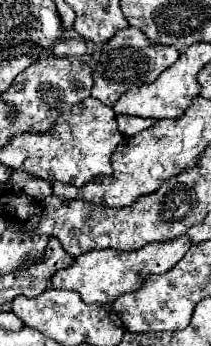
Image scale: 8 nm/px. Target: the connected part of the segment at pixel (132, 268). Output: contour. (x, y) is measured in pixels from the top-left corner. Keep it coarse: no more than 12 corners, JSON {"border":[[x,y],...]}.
{"border":[[183,234],[137,252],[93,250],[49,284],[109,304],[189,250]]}

